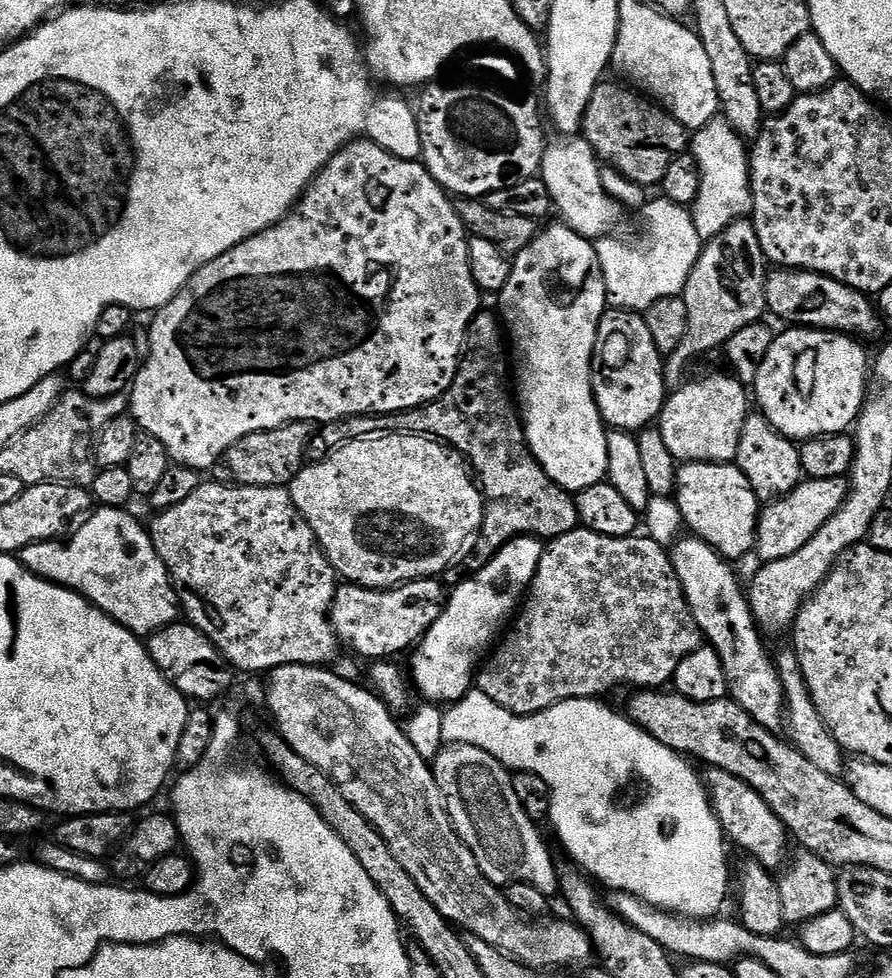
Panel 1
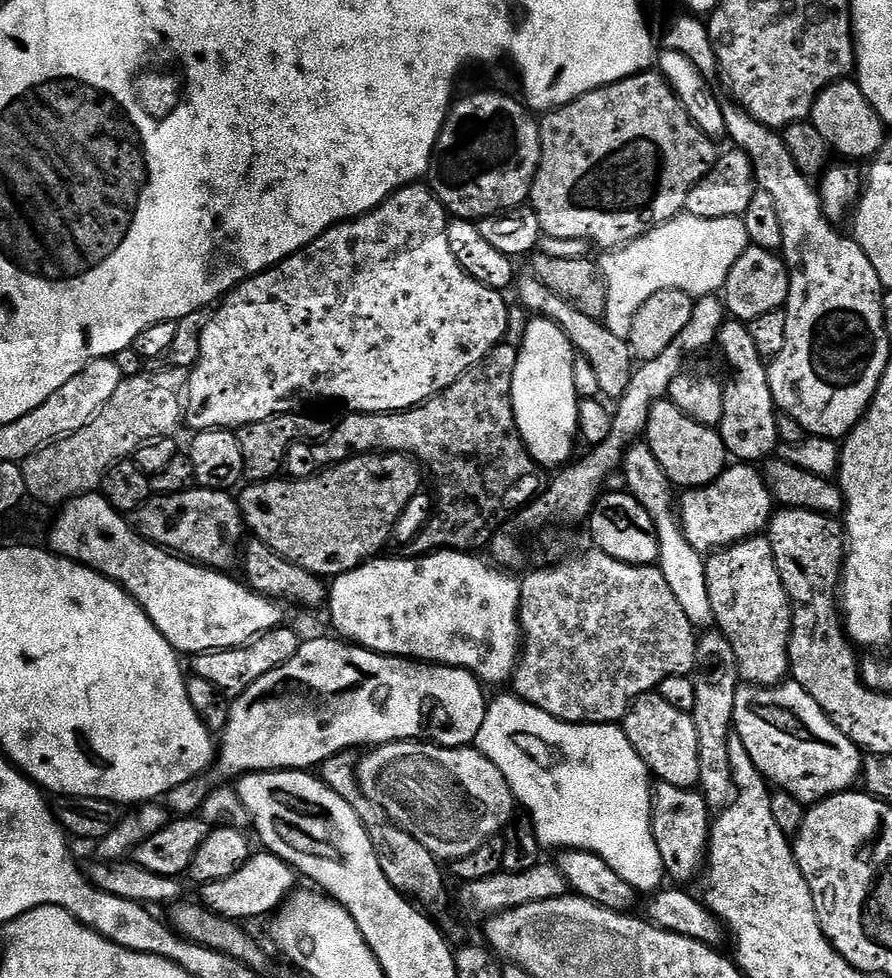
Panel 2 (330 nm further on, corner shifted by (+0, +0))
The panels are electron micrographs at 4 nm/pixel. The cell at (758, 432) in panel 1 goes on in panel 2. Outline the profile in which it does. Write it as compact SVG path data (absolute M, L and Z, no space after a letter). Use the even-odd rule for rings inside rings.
M725 319L720 328L718 348L724 351L724 356L732 367L732 381L724 384L722 418L718 425L724 451L729 457L736 456L732 458L740 462L767 461L781 445L776 422L778 409L770 394L768 364L754 347L754 338L750 338L747 323L738 320Z

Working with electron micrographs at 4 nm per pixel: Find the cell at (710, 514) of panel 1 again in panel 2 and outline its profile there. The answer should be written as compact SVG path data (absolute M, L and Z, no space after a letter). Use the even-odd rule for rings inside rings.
M667 398L659 400L650 410L646 443L650 446L654 458L658 460L658 466L662 466L666 478L680 490L705 488L710 482L717 480L726 467L726 453L719 431L715 427L699 424L686 418L686 414L682 414L682 410L678 410L678 406L674 406L672 401Z

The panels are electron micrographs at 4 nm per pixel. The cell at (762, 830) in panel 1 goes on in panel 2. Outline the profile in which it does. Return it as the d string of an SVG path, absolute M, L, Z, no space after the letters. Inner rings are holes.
M649 694L633 704L622 721L622 727L626 738L630 738L630 746L634 746L657 781L691 790L699 785L698 730L692 721L692 713L674 710L674 706L662 702L659 694Z

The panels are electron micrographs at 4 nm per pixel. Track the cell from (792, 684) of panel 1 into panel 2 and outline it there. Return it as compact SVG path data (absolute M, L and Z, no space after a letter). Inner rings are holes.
M767 535L752 536L711 553L706 560L706 586L715 627L734 650L741 681L757 688L785 683L790 676L788 640L792 637L792 601L782 586Z

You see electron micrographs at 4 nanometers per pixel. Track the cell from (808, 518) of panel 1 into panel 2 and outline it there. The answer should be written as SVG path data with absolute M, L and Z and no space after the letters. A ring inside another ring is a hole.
M748 462L725 467L717 480L705 488L690 488L678 500L678 519L686 542L701 554L719 552L752 536L761 535L772 520L774 501L761 469Z

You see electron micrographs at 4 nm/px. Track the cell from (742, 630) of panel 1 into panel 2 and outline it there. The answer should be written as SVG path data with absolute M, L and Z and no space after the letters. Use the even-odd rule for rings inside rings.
M637 442L624 453L622 473L626 490L635 500L640 503L642 510L650 514L650 518L656 527L658 534L658 550L660 558L658 567L661 574L670 585L670 590L674 590L674 598L678 598L678 606L686 613L686 618L690 618L693 628L697 630L708 630L713 627L712 607L710 606L710 594L706 586L706 560L701 553L686 542L684 532L680 528L677 509L674 507L674 485L666 478L662 466L658 466L658 460L650 450L646 442Z

